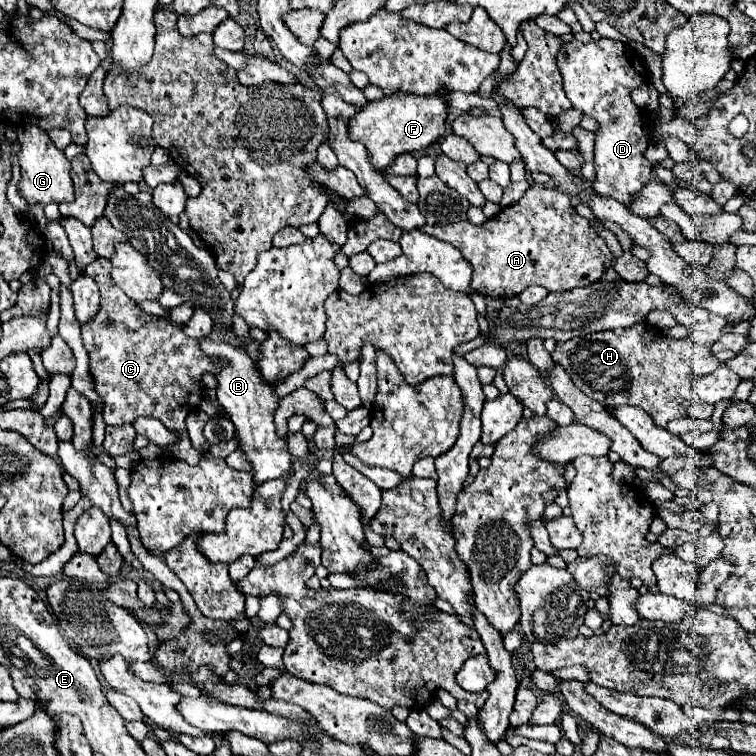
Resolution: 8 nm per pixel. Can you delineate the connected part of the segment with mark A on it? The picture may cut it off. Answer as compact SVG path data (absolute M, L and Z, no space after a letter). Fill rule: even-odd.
M541 184L531 186L517 204L503 208L479 226L465 220L447 226L425 224L419 230L453 244L473 268L471 288L491 298L513 298L531 284L539 284L549 292L589 286L613 266L609 246L591 224L575 212L571 198L559 188L545 188Z

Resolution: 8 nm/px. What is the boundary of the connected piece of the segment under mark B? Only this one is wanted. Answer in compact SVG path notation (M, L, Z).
M213 330L207 336L199 338L197 342L203 354L211 358L213 362L217 362L221 368L215 374L217 398L219 398L219 404L229 412L231 422L235 424L235 432L241 442L239 448L243 448L243 452L247 454L247 458L251 458L251 464L255 466L255 474L253 474L255 484L271 480L271 478L283 478L283 474L287 474L291 466L291 456L287 452L287 444L275 434L273 414L279 406L279 398L273 392L273 386L267 380L263 380L255 362L243 348L233 346L225 340L213 340Z

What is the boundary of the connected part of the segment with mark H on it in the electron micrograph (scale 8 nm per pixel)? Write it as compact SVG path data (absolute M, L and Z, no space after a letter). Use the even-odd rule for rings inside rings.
M693 306L693 308L697 308L695 322L689 326L689 336L683 340L667 338L653 326L647 326L647 328L631 326L631 328L615 328L615 330L607 330L607 332L593 332L593 334L571 338L569 342L557 344L551 356L557 364L561 364L565 368L565 372L571 376L573 384L581 392L585 392L589 398L601 402L607 408L615 408L615 406L623 406L623 404L639 406L655 420L657 426L667 426L671 420L685 418L689 406L699 400L693 390L695 378L699 378L707 372L711 374L715 368L721 366L721 362L711 352L711 346L717 342L727 320L721 314L713 314L705 308L699 308L699 306Z

